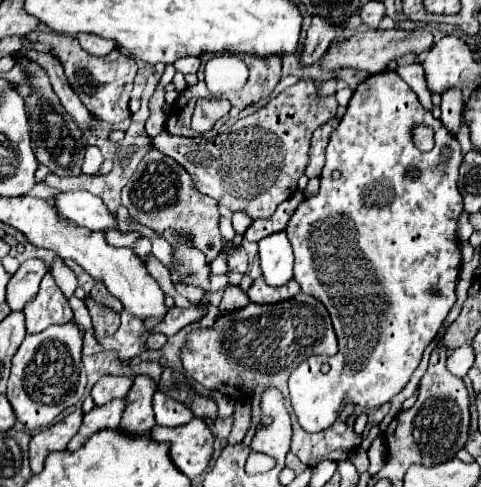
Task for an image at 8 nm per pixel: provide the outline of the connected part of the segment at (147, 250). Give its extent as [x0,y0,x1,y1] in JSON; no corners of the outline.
[132,238,152,264]

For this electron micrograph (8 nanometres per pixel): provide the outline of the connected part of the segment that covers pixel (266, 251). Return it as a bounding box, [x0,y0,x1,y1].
[260,232,294,286]

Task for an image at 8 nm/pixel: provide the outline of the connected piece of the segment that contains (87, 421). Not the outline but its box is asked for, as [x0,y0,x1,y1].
[66,400,124,450]

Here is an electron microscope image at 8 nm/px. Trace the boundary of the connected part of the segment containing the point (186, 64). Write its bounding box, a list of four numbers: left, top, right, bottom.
[174,56,200,74]

